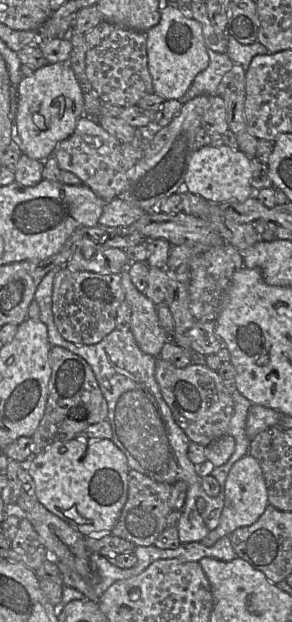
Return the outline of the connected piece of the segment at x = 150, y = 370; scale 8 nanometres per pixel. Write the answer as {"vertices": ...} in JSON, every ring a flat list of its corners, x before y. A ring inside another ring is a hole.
{"vertices":[[51,270,48,272,38,284,35,294,34,301,39,306,40,315,39,320,43,322,48,331,48,340,51,346,60,346,68,349,72,353,82,357,92,368,95,378,99,384,100,390,104,399,107,402,107,421,109,422,112,429,112,441,114,444,125,454,129,467,136,470,156,482,168,483,173,485,177,481,183,481,187,485,187,495,183,509,180,511,181,515,176,523,176,528,178,531,179,541,182,544,191,542,201,542,210,532,200,513,196,508,196,501,198,498,203,500,208,500,211,505,216,505,219,511,223,510,224,507,224,488,225,481,231,470,233,464,241,459,248,453,249,449,249,439,246,435,246,419,250,406,252,403,246,399,238,390,232,394,233,398,233,414,229,423,227,434,231,435,236,442,235,450,230,459,226,464,220,467,202,468,195,466,188,458,188,446,191,442,183,430,176,424,172,417,172,413,166,402,164,401,159,385,155,378,155,367,156,367,156,357,146,354,140,350,135,338,130,330,121,331,118,329,113,330,107,336,105,336,99,343,94,345,77,345,65,340,58,332,52,313,52,289,53,281,55,275,59,270],[205,474,210,474,214,477,220,485,220,493,216,497,208,496,201,485,201,476]]}

